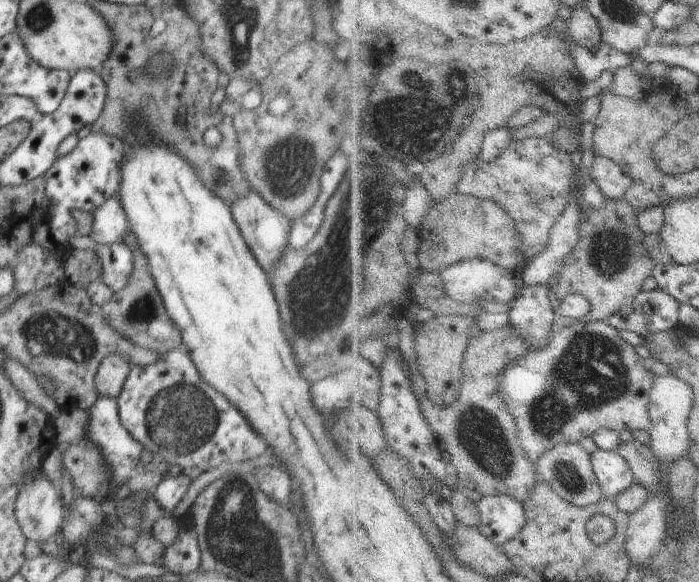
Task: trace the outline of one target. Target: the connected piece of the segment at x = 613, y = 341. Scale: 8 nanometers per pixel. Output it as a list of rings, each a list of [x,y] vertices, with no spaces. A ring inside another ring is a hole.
[[[579,320],[574,326],[560,330],[549,347],[532,350],[528,356],[510,363],[502,372],[500,394],[510,406],[510,412],[516,416],[519,439],[537,470],[546,452],[566,442],[580,442],[586,436],[594,437],[602,428],[618,432],[652,430],[654,421],[650,414],[650,402],[659,376],[646,366],[645,358],[634,347],[622,338],[618,328],[610,321],[586,324]]]

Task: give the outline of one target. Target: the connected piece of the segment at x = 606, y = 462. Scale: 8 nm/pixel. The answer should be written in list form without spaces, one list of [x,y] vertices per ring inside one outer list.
[[[598,448],[593,453],[592,460],[594,470],[608,497],[614,499],[633,486],[636,480],[634,469],[623,454]]]

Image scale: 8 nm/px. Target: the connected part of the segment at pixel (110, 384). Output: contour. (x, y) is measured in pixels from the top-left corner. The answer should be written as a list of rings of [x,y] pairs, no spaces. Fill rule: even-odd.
[[[112,352],[100,362],[95,376],[98,395],[117,397],[130,372],[129,358],[122,352]]]

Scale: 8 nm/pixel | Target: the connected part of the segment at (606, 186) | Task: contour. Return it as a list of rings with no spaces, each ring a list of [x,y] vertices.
[[[591,156],[590,166],[593,170],[593,180],[606,199],[626,199],[635,180],[630,174],[624,172],[624,168],[616,160],[603,156]]]

